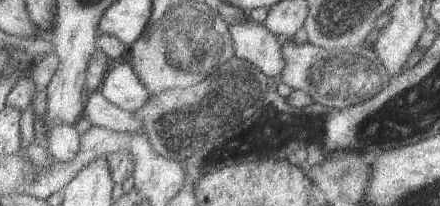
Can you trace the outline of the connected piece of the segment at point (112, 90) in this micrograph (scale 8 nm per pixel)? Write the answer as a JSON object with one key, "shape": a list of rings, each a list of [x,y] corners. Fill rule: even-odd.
{"shape":[[[125,62],[114,70],[110,68],[100,88],[111,102],[133,113],[137,113],[141,108],[150,104],[155,94],[144,84],[142,77],[135,71],[132,62]]]}

